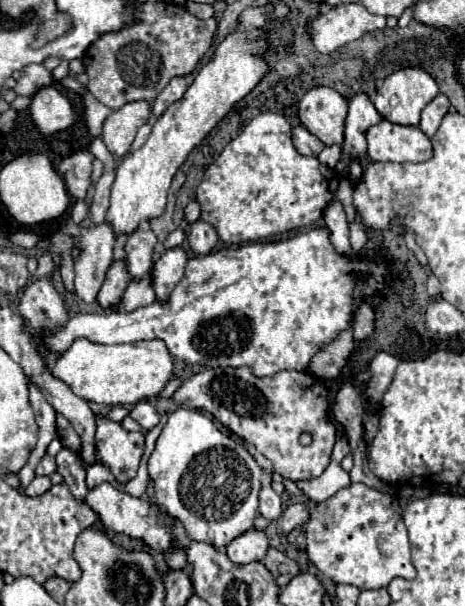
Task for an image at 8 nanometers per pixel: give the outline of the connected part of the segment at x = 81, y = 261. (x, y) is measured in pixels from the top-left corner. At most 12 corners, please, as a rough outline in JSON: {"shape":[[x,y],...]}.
{"shape":[[107,223],[79,229],[75,293],[93,303],[111,267],[115,237]]}

